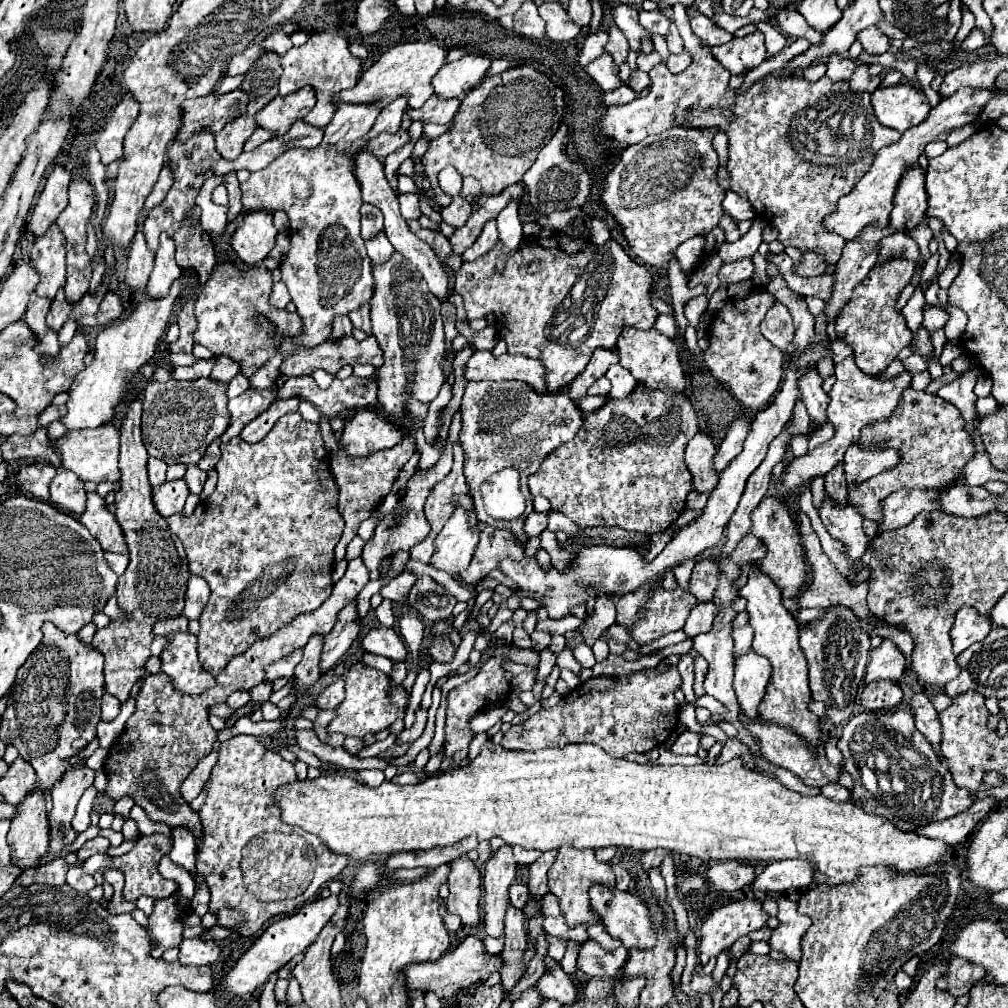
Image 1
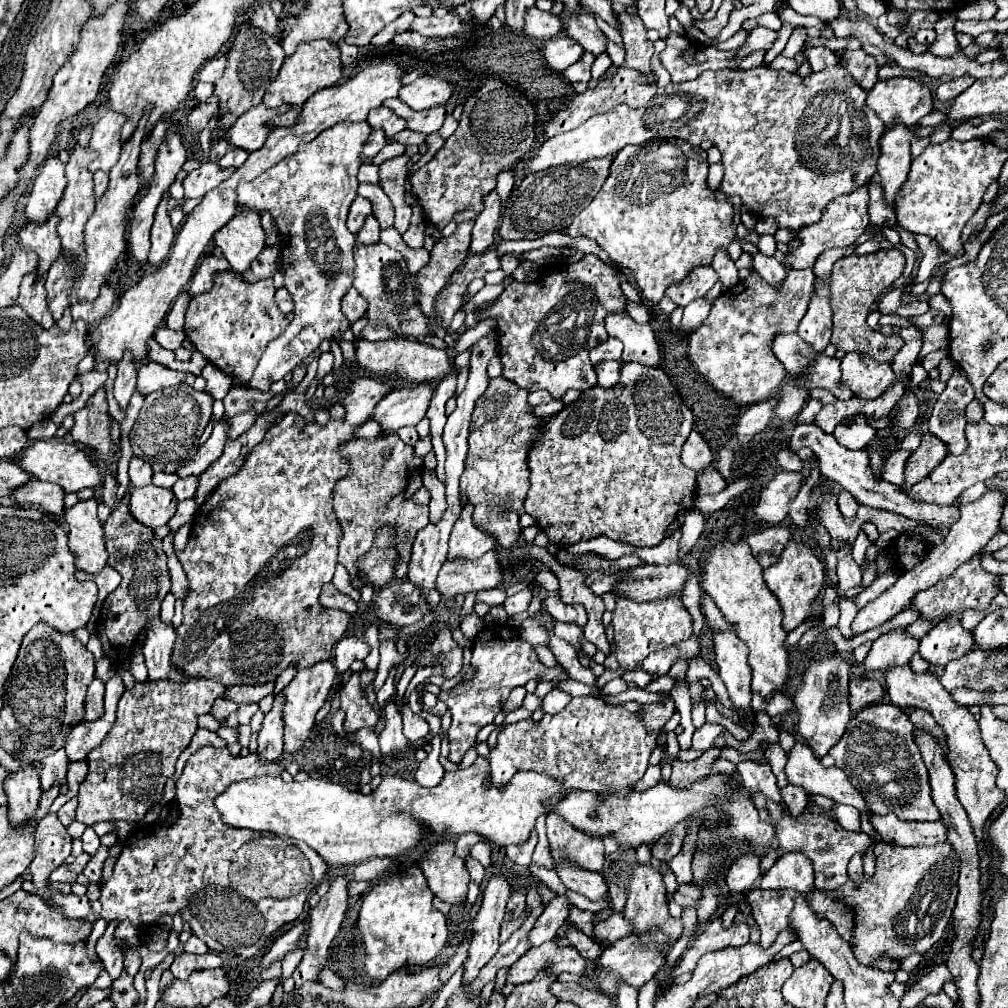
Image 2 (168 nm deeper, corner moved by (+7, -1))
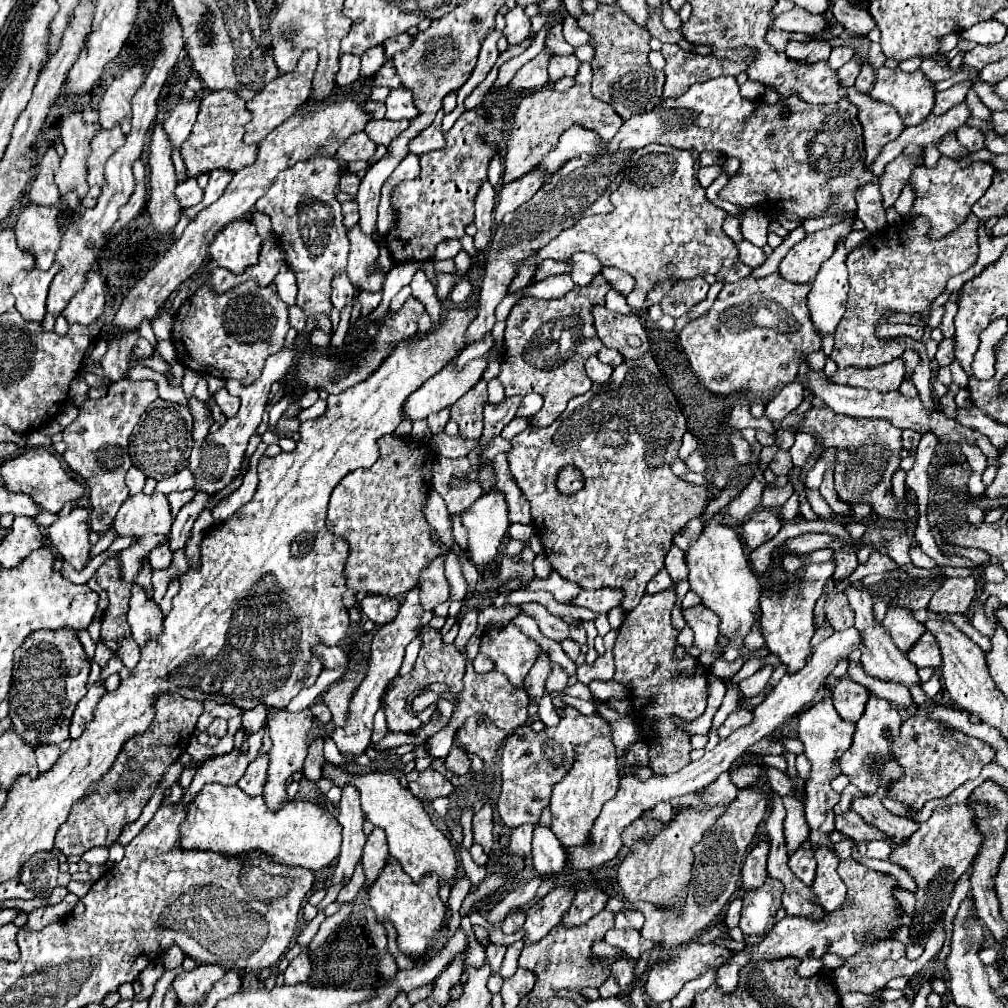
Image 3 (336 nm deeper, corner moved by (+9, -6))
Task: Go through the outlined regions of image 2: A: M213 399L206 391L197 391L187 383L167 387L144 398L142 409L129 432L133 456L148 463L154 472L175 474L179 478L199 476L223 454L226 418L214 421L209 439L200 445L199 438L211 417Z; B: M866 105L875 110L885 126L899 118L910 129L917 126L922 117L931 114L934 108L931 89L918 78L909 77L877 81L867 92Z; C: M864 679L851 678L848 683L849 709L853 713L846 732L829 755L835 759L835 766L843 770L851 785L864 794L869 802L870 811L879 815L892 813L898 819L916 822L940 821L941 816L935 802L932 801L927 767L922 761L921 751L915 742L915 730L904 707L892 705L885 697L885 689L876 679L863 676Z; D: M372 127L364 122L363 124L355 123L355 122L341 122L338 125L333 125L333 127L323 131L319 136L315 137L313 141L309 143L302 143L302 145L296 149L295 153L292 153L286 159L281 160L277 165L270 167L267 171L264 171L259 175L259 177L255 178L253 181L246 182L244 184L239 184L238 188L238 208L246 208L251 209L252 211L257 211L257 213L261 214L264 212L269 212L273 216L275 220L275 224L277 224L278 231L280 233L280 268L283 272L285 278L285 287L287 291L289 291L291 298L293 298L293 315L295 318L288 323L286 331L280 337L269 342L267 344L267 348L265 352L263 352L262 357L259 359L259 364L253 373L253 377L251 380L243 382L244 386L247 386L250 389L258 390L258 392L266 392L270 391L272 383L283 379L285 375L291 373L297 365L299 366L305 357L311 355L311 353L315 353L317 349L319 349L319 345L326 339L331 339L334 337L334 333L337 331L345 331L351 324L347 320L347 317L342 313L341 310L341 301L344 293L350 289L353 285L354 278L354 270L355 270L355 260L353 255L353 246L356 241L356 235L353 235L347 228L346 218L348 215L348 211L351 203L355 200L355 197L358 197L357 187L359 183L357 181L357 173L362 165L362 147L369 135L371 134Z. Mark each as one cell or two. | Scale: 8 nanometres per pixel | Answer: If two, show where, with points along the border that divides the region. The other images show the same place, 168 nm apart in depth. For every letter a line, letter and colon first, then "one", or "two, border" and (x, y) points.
A: two, border (200, 445), (194, 455), (181, 464), (174, 473)
B: one
C: two, border (885, 700), (869, 704), (853, 713)
D: one

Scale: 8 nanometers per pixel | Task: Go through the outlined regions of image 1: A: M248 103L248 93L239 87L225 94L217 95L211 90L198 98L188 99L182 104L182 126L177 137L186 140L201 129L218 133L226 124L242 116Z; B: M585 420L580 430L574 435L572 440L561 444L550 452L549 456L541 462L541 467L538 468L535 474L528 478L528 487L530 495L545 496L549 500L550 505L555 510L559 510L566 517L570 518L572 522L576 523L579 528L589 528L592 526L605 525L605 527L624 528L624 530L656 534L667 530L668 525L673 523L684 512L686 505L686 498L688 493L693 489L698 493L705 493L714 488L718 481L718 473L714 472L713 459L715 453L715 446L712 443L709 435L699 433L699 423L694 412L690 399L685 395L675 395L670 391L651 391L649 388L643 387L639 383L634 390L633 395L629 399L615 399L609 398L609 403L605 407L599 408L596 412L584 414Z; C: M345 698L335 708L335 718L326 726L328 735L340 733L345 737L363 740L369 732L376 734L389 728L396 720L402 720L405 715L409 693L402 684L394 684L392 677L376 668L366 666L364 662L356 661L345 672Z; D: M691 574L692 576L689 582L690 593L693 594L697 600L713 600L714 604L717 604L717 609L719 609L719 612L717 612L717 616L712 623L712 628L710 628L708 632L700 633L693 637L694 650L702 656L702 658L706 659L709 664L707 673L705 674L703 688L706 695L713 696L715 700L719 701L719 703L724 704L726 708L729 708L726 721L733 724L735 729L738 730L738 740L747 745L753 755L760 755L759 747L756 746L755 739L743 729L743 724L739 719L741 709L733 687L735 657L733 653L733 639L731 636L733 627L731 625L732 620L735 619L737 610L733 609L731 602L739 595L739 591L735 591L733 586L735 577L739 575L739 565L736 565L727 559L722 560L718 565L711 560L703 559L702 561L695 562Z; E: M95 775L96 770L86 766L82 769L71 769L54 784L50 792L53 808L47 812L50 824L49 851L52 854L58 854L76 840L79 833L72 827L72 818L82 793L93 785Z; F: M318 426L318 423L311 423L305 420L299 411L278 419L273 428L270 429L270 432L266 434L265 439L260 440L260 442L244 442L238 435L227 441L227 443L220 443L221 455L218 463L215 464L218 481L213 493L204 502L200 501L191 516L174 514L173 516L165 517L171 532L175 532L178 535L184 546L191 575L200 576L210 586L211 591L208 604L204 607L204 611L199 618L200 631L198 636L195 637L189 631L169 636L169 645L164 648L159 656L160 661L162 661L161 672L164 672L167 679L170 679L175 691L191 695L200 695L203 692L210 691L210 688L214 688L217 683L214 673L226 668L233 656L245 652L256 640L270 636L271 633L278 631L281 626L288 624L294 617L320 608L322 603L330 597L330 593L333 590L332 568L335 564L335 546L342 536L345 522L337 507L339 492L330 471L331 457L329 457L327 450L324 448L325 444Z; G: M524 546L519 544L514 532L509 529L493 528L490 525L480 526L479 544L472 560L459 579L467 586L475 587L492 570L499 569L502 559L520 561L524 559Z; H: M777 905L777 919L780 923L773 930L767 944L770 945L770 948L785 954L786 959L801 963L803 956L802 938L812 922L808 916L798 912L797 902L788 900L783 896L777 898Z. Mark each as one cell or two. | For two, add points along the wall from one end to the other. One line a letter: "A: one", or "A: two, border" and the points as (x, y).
A: one
B: two, border (698, 433), (685, 444), (683, 451), (683, 462), (691, 474), (693, 488)
C: one
D: two, border (718, 565), (717, 567), (722, 574), (717, 588), (713, 592), (713, 599)
E: one
F: two, border (197, 637), (196, 649), (198, 660), (206, 669), (213, 673)
G: one
H: one

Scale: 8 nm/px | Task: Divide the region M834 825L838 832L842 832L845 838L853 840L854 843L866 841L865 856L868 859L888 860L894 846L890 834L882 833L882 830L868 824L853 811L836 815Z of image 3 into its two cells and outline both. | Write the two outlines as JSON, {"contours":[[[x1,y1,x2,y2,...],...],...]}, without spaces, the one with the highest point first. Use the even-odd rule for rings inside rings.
{"contours":[[[848,811,836,815,834,825,837,826,838,832,842,832,845,838,853,840,854,843,884,840,886,844,894,846,894,841,890,834,882,833,882,830,868,824,856,812]],[[884,840,866,841,865,856,868,859,888,860,892,852,893,846,886,844]]]}

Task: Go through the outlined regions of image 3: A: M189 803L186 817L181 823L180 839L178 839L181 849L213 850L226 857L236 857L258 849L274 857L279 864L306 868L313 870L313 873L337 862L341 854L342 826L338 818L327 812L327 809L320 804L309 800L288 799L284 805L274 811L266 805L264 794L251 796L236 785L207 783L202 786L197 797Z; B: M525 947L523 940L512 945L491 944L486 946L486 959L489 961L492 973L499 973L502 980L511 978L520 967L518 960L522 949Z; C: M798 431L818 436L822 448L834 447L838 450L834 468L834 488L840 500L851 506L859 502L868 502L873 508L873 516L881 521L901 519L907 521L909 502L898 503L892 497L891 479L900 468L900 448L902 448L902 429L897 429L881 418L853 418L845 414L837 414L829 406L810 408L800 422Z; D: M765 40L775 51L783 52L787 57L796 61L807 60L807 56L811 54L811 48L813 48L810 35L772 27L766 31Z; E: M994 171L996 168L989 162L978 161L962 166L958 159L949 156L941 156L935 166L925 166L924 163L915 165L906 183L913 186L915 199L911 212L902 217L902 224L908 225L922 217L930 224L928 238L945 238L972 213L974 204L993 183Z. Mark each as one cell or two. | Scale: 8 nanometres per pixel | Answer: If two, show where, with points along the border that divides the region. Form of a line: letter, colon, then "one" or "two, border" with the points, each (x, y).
A: one
B: two, border (507, 946), (502, 959), (498, 972)
C: one
D: two, border (809, 41), (791, 40), (785, 46), (784, 53)
E: one

